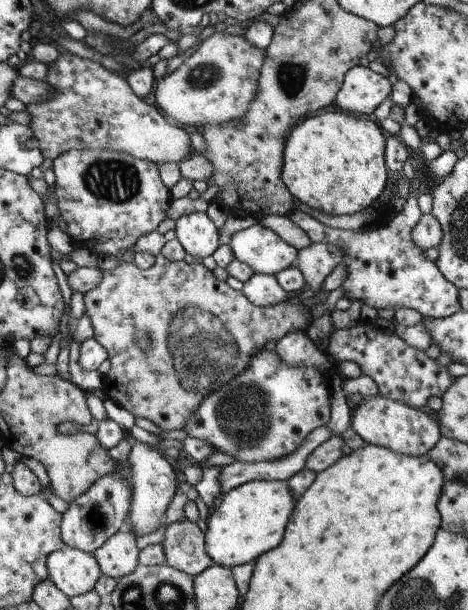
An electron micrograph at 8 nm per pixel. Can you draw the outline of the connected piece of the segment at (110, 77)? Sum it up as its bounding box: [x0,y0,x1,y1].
[26,53,192,163]

